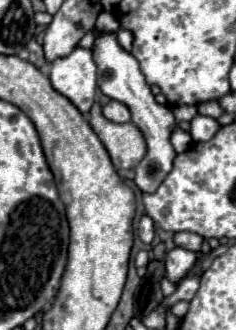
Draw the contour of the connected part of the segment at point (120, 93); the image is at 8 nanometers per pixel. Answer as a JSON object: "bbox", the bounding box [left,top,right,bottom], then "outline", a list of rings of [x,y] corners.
{"bbox":[93,32,177,194],"outline":[[[99,32],[99,38],[93,48],[93,56],[95,56],[95,64],[97,64],[97,84],[99,84],[101,92],[113,100],[123,102],[131,110],[131,120],[141,130],[141,134],[147,142],[147,154],[135,168],[135,184],[143,194],[153,194],[161,186],[161,182],[167,178],[167,174],[171,172],[173,160],[177,156],[177,152],[171,146],[171,134],[177,126],[173,110],[171,110],[171,106],[161,106],[155,102],[155,96],[151,92],[145,76],[139,70],[139,62],[135,62],[135,58],[117,44],[115,34]]]}

